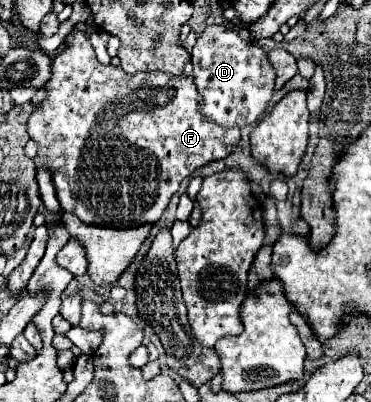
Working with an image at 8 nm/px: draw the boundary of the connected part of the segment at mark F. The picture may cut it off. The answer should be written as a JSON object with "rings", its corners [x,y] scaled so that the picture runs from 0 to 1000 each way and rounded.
{"rings":[[[199,75],[183,90],[178,119],[162,124],[162,134],[140,149],[140,194],[129,199],[129,209],[119,214],[129,229],[129,244],[108,259],[108,269],[86,284],[86,299],[75,299],[75,328],[81,343],[102,353],[102,388],[92,393],[92,408],[124,413],[140,423],[140,453],[151,463],[156,478],[156,498],[173,527],[189,527],[199,537],[210,537],[226,557],[243,562],[275,562],[275,567],[372,567],[383,557],[415,557],[431,547],[431,537],[442,532],[458,493],[474,483],[485,453],[496,443],[507,443],[523,423],[577,403],[577,398],[598,398],[604,388],[625,383],[642,368],[647,353],[647,318],[598,318],[588,308],[577,308],[571,299],[561,299],[544,279],[539,279],[539,234],[528,224],[523,194],[485,184],[442,184],[442,179],[367,179],[367,184],[340,184],[329,169],[302,164],[302,159],[270,159],[253,119],[243,109],[237,85]]]}

